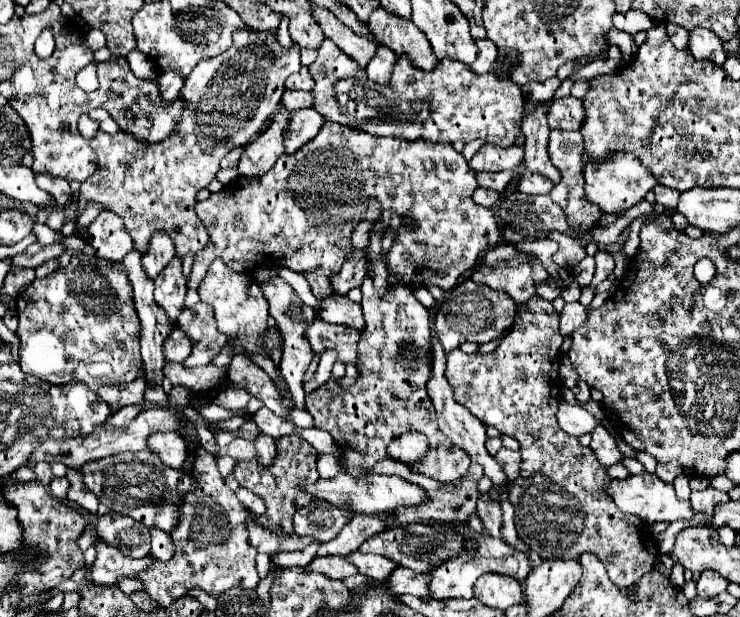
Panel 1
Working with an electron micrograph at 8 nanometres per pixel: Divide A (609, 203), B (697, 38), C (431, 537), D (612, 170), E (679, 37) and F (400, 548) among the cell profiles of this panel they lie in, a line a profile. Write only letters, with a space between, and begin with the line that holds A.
A D
B
C F
E

